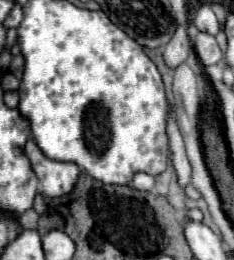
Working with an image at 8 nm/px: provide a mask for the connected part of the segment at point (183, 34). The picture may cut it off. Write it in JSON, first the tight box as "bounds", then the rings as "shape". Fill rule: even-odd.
{"bounds":[163,27,191,67],"shape":[[[177,27],[173,39],[167,43],[165,47],[165,53],[163,53],[163,59],[169,67],[179,67],[187,55],[191,53],[191,43],[189,43],[189,37],[187,37],[187,29],[185,27]]]}

